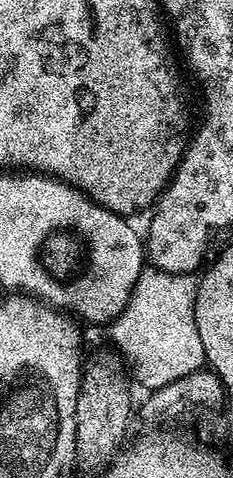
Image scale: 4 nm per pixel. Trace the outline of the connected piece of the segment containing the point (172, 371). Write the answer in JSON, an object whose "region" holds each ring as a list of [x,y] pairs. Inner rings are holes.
{"region":[[[145,269],[136,281],[126,308],[109,325],[110,336],[129,366],[133,383],[146,392],[165,387],[205,367],[205,348],[194,319],[197,284],[198,280],[191,274]]]}

